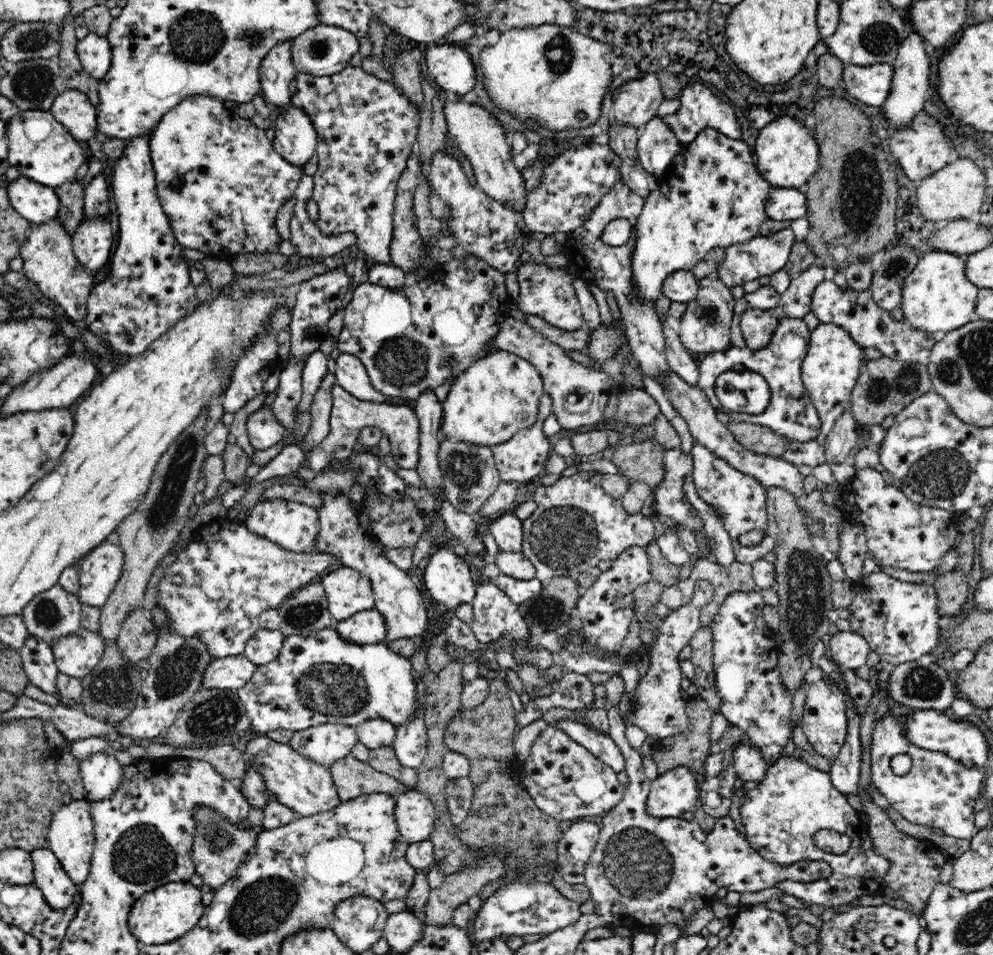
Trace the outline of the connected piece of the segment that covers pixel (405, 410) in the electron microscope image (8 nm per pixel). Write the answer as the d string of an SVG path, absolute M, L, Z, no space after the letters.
M336 384L330 387L330 395L332 395L332 410L330 411L328 436L310 451L299 451L296 445L286 444L286 446L282 447L280 454L277 454L269 463L266 463L256 476L252 477L248 482L234 485L223 494L221 496L221 504L229 510L234 508L250 487L256 486L263 480L272 478L272 476L292 474L292 472L295 473L302 467L311 468L318 473L332 460L346 460L353 453L354 440L356 440L359 430L362 430L364 426L378 426L388 436L391 442L391 456L397 469L410 470L410 468L416 468L416 464L418 464L418 432L420 432L420 429L418 429L418 417L416 417L412 405L406 403L404 405L395 405L389 401L386 403L370 403L358 400Z

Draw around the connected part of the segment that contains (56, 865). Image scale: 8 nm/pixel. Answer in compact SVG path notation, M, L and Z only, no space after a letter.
M50 849L31 852L33 882L42 891L46 903L56 911L65 911L78 897L79 885L74 884Z

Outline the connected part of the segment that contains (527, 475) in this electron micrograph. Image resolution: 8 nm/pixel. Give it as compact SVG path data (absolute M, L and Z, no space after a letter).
M544 393L539 402L536 422L532 426L518 431L510 440L491 448L495 467L499 470L502 481L515 480L516 482L525 482L528 479L542 475L546 461L551 455L549 436L543 431L543 422L550 412L553 412L552 399L550 395Z

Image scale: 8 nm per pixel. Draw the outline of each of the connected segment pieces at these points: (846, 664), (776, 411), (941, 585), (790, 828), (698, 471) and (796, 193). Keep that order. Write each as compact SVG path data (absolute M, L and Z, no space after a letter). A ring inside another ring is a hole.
M840 631L826 640L826 652L839 668L856 670L864 666L869 649L863 636L854 631Z
M762 285L754 292L745 292L740 299L735 300L734 314L731 318L730 344L721 351L706 354L704 359L697 365L699 369L698 387L704 391L710 404L718 411L726 412L730 417L729 421L741 421L760 426L769 427L780 435L784 435L788 441L797 440L806 442L814 440L818 436L821 428L821 421L816 407L811 402L810 395L807 394L803 380L801 379L801 366L806 356L811 331L808 329L804 319L798 319L796 316L782 316L774 328L774 334L770 342L760 350L752 350L745 343L745 337L741 334L739 327L741 314L745 310L758 308L763 311L769 311L776 308L780 302L781 293L770 285ZM726 371L752 371L756 372L768 383L770 387L770 404L766 410L760 414L746 414L745 412L732 412L723 408L719 403L718 397L714 394L716 380L720 374Z
M955 569L940 575L933 585L938 593L938 607L942 617L958 615L966 604L969 590L969 578L961 570Z
M794 756L774 760L768 766L765 777L757 784L756 788L749 790L743 796L739 808L740 819L744 827L745 837L749 843L758 851L758 854L775 862L778 865L794 864L800 860L824 860L832 869L831 875L826 879L818 879L805 883L783 880L777 884L782 892L795 896L811 904L822 904L825 908L838 908L840 912L847 909L848 904L860 896L883 896L884 874L889 870L888 859L878 855L872 847L872 839L868 830L868 817L865 812L857 812L850 806L848 799L836 787L832 785L829 773L812 768L809 764L799 761ZM822 831L836 831L845 834L851 840L848 852L840 855L819 846L814 836Z
M695 439L692 442L690 455L692 457L690 477L693 480L696 492L704 500L704 503L712 507L720 517L722 527L728 533L732 543L734 560L742 564L752 564L764 559L769 552L772 553L775 540L770 535L765 534L768 526L765 486L753 476L735 469L732 464L726 462L726 459L716 456L714 452L708 450L708 447ZM752 530L763 530L762 540L754 546L742 546L740 536L752 532Z
M775 188L769 191L766 214L772 220L796 220L807 216L807 199L802 189Z

